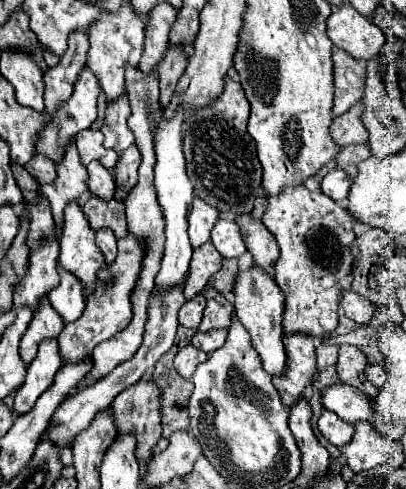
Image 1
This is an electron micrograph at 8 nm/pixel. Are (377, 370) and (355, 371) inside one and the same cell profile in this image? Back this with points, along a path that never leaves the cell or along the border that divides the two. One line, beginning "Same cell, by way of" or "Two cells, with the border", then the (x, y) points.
Two cells, with the border (370, 364), (366, 368), (365, 375), (367, 376), (367, 379), (371, 383), (373, 383), (373, 385), (375, 385), (375, 387), (378, 390)

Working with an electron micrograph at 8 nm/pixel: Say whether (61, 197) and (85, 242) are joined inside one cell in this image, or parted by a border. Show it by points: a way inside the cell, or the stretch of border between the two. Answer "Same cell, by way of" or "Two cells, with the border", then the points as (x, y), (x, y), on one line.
Two cells, with the border (59, 233), (61, 232), (64, 225), (65, 209), (68, 208), (70, 204), (79, 204)

